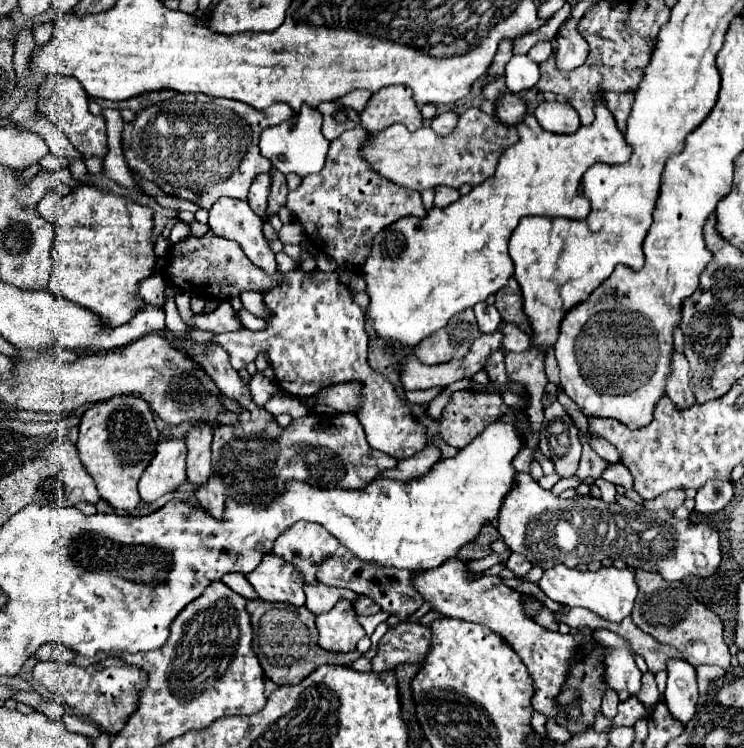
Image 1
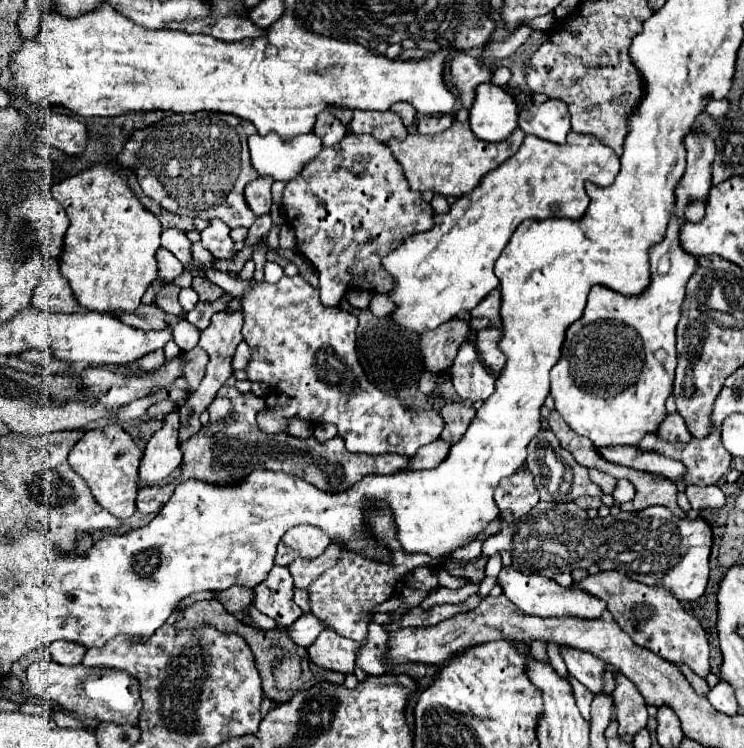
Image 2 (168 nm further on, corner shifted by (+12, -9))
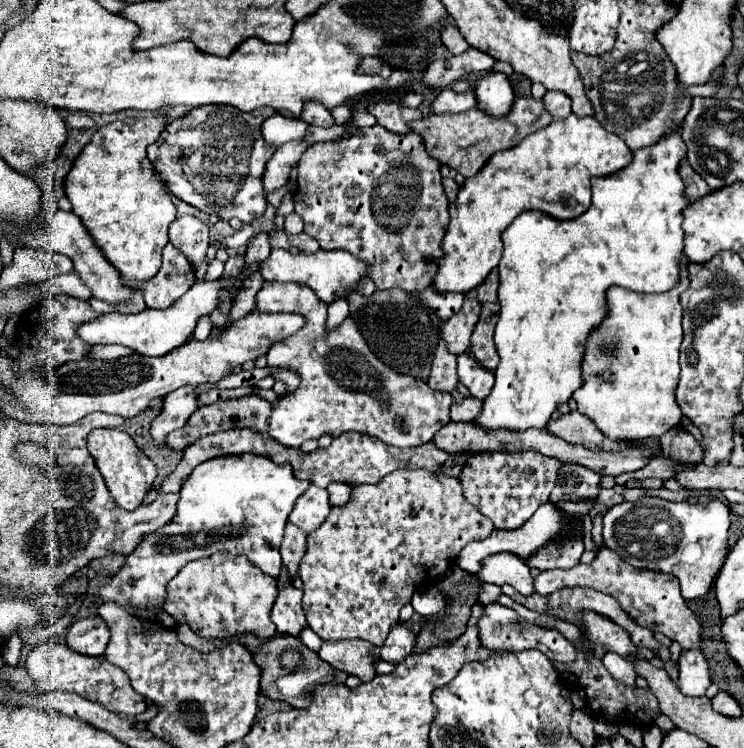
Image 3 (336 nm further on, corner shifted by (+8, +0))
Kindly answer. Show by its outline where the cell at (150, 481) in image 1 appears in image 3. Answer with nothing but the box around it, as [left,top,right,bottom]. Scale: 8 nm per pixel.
[150,386,198,446]

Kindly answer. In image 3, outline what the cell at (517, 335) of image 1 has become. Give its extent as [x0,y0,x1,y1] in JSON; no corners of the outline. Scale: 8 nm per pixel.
[472,304,500,370]

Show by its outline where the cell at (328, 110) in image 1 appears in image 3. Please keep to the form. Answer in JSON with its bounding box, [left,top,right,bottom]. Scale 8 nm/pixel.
[302,104,334,128]

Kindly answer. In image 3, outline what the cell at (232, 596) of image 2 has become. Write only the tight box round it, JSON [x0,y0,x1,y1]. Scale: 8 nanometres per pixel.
[164,552,276,638]

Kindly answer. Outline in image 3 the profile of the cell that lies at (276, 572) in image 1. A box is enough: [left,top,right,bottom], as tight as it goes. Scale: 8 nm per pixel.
[270,568,306,636]

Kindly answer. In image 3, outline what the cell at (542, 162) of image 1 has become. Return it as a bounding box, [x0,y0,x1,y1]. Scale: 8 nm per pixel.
[430,114,632,294]

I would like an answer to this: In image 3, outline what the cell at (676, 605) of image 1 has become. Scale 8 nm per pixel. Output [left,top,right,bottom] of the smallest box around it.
[536,548,702,648]

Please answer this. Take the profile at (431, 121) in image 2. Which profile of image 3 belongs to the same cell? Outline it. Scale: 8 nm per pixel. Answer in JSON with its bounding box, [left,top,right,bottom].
[430,88,476,114]

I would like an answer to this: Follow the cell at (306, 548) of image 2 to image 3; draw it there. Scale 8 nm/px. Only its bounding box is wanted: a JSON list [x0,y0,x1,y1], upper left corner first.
[288,486,330,534]

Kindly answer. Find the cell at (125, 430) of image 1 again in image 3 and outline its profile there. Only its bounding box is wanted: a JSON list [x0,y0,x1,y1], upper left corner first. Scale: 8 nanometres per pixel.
[88,428,156,510]

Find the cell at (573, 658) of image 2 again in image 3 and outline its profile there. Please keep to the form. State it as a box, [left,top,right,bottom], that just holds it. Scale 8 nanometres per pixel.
[478,604,578,664]

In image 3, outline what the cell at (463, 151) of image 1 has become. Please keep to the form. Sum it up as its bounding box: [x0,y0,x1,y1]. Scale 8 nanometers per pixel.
[408,98,552,178]

